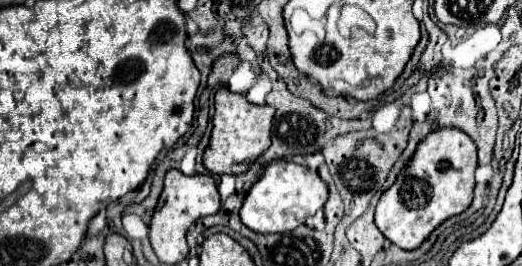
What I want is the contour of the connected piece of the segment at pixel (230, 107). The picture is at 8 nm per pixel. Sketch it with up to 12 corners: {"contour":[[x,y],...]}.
{"contour":[[220,88],[204,166],[244,174],[272,144],[274,108]]}

